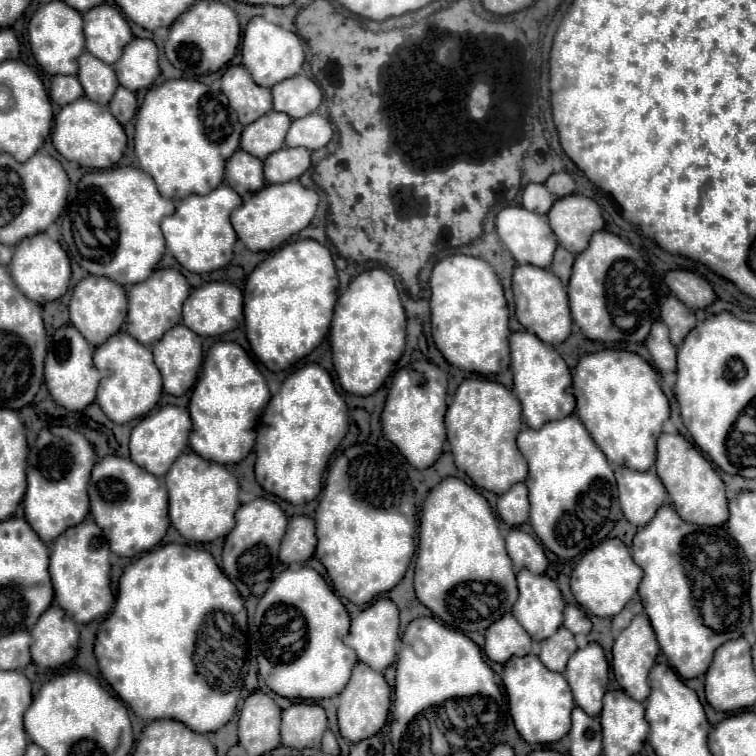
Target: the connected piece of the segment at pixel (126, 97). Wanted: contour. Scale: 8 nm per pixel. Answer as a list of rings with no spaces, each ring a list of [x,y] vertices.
[[[117,87],[111,103],[109,103],[109,111],[113,113],[113,117],[125,125],[137,111],[137,99],[135,99],[135,93],[125,89],[125,87]]]

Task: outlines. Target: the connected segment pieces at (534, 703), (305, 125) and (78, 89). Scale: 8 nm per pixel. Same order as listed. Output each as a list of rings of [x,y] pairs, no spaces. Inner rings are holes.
[[[525,655],[509,659],[505,663],[501,679],[507,691],[509,713],[515,723],[515,729],[527,743],[553,743],[569,733],[569,715],[575,703],[571,689],[561,673],[549,671],[537,655]]]
[[[311,113],[301,119],[293,119],[285,145],[287,147],[307,147],[307,149],[321,149],[333,137],[331,123],[323,119],[319,113]]]
[[[55,75],[51,79],[51,87],[49,87],[49,97],[55,105],[65,105],[71,103],[75,99],[79,99],[83,95],[83,87],[77,81],[77,77],[73,75]]]

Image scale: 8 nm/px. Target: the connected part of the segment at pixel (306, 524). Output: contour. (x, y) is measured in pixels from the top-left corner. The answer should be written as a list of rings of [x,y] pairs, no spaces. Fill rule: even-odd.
[[[295,515],[289,519],[289,527],[285,531],[285,539],[281,541],[279,561],[285,565],[307,561],[317,545],[315,523],[309,517]]]

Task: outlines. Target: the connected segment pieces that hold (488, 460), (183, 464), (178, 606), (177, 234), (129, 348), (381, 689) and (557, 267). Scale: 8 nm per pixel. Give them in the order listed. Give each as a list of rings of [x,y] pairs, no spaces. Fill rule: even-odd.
[[[479,377],[465,379],[447,409],[445,425],[457,469],[467,473],[477,487],[501,495],[513,483],[525,481],[527,463],[515,445],[515,437],[523,427],[521,403],[505,385]]]
[[[187,451],[173,463],[165,475],[165,483],[169,491],[169,519],[187,541],[209,543],[233,529],[233,517],[239,507],[239,483],[227,467]]]
[[[169,543],[143,553],[123,569],[117,583],[113,611],[97,631],[95,657],[105,681],[131,707],[135,715],[145,721],[175,719],[197,733],[217,731],[235,715],[237,691],[213,691],[205,683],[205,677],[197,675],[197,669],[193,667],[193,643],[197,639],[197,627],[201,627],[201,619],[205,619],[209,611],[225,611],[233,615],[241,629],[245,629],[247,611],[243,597],[239,595],[237,587],[223,575],[209,551]]]
[[[219,185],[209,195],[189,195],[177,203],[175,213],[161,221],[161,231],[165,235],[167,249],[181,267],[191,273],[209,273],[229,265],[233,245],[237,241],[237,235],[229,223],[229,213],[241,203],[241,197],[229,185]]]
[[[119,331],[93,351],[93,363],[101,371],[97,403],[113,423],[129,423],[147,415],[161,397],[161,373],[153,363],[151,349],[137,343],[127,331]]]
[[[357,663],[353,667],[347,687],[339,695],[337,719],[339,719],[341,737],[351,743],[359,743],[361,739],[373,737],[375,733],[379,733],[379,729],[387,721],[389,705],[391,705],[391,689],[389,689],[385,677],[377,671],[373,671],[367,663]]]
[[[559,247],[557,251],[555,251],[555,257],[553,257],[553,263],[551,263],[551,271],[567,285],[567,281],[569,281],[569,275],[571,275],[571,267],[573,267],[573,255],[567,251],[567,249],[563,249],[563,247]]]

